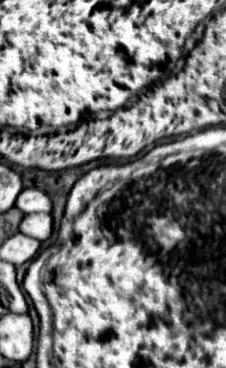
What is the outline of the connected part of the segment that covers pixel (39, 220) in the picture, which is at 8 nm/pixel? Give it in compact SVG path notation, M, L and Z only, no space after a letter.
M28 214L24 216L20 224L20 232L36 240L48 240L52 234L52 216L50 214Z

